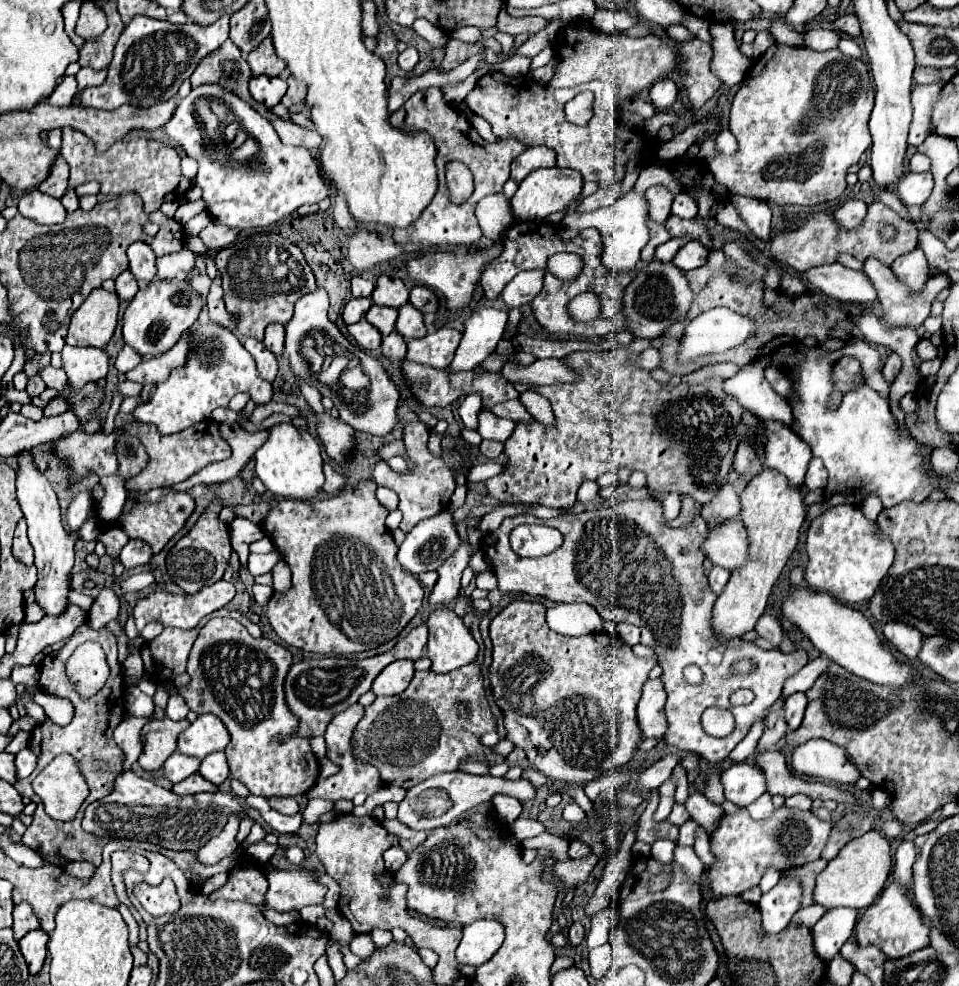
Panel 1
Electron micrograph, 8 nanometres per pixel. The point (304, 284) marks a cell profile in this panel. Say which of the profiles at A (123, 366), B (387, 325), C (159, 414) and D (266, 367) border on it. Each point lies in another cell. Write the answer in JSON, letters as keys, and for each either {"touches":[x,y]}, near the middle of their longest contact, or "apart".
{"A":"apart","B":"apart","C":{"touches":[236,334]},"D":{"touches":[252,337]}}

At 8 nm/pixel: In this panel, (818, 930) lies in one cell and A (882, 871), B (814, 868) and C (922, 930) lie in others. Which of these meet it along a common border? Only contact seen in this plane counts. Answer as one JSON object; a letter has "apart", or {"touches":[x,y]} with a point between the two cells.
{"A":{"touches":[842,906]},"B":"apart","C":{"touches":[853,929]}}

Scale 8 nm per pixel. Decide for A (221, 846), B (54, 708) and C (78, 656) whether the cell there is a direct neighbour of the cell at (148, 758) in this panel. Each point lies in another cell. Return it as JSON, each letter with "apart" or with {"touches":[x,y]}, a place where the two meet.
{"A":"apart","B":"apart","C":"apart"}

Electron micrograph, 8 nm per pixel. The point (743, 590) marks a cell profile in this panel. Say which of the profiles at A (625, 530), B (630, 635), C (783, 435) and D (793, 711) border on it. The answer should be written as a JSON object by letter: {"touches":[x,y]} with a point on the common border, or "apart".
{"A":{"touches":[714,628]},"B":"apart","C":{"touches":[783,476]},"D":"apart"}

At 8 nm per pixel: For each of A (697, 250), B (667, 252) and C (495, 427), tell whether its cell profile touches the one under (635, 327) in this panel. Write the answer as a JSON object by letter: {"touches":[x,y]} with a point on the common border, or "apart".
{"A":{"touches":[677,267]},"B":{"touches":[662,261]},"C":"apart"}

